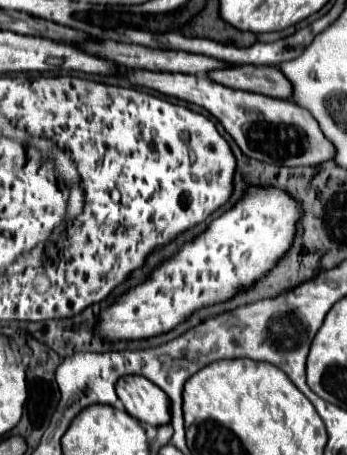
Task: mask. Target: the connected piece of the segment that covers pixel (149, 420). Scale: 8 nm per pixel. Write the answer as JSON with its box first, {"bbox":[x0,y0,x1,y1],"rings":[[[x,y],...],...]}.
{"bbox":[117,375,169,427],"rings":[[[125,375],[117,381],[117,397],[125,411],[141,423],[159,427],[169,423],[169,397],[141,375]]]}

